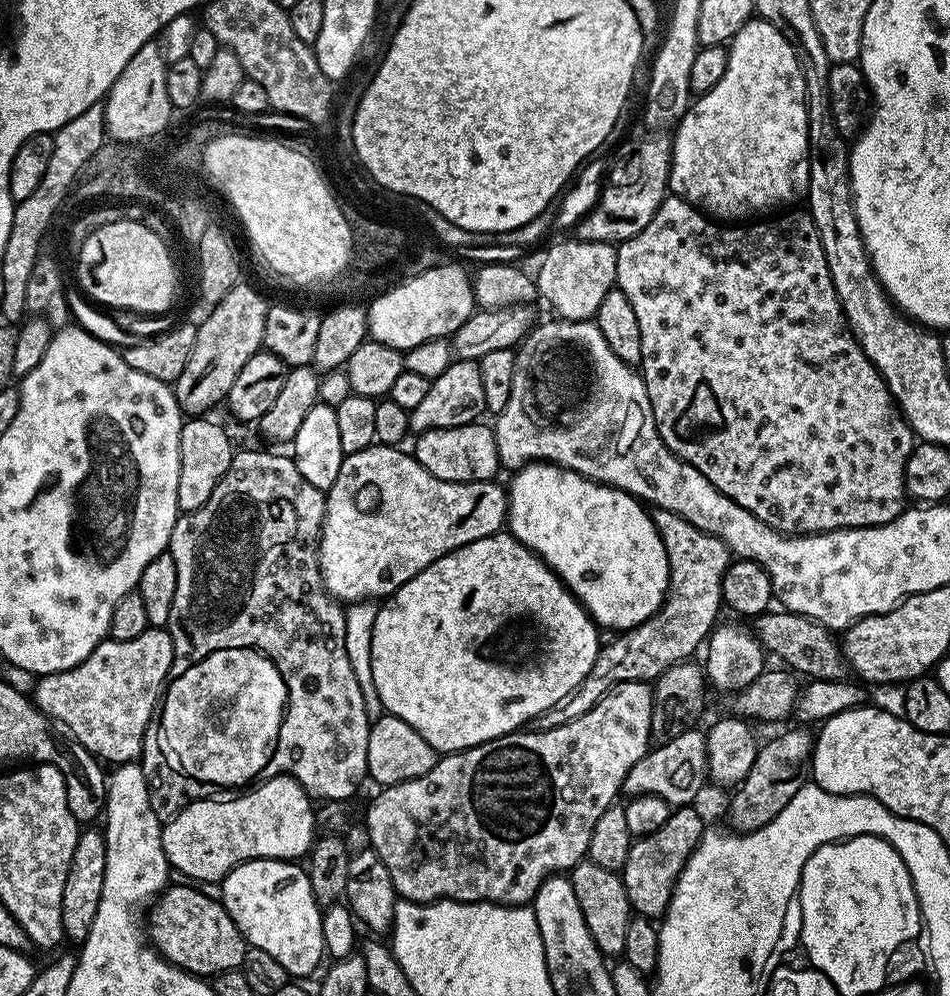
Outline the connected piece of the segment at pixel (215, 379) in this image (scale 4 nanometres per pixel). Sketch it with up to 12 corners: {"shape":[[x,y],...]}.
{"shape":[[236,284],[196,329],[174,381],[196,418],[228,399],[264,343],[264,301]]}

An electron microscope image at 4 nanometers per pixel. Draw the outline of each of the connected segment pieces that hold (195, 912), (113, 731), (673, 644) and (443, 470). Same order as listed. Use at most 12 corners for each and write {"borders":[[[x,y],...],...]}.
{"borders":[[[169,886],[146,917],[164,959],[201,978],[239,969],[246,941],[219,899]],[[167,628],[106,638],[34,703],[109,765],[141,759]],[[678,514],[650,515],[668,559],[659,610],[601,647],[537,716],[582,718],[614,686],[655,682],[717,627],[728,548]],[[484,422],[415,439],[416,461],[439,480],[469,484],[501,471]]]}

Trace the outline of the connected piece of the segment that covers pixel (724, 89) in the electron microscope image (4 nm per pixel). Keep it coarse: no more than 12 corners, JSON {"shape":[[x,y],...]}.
{"shape":[[747,20],[672,142],[668,190],[720,222],[808,191],[792,43]]}

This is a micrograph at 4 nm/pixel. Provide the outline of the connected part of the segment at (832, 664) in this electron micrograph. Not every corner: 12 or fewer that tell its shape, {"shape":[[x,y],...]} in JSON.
{"shape":[[797,612],[755,617],[765,653],[814,680],[849,675],[833,629]]}

